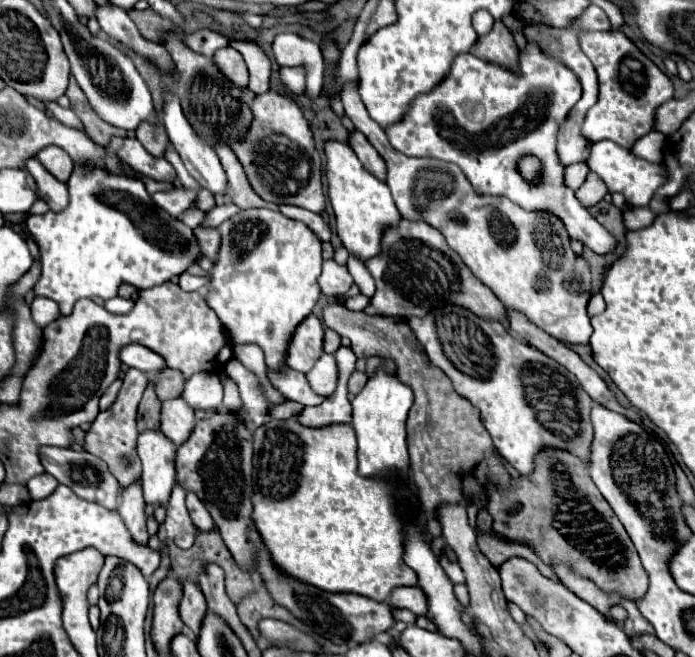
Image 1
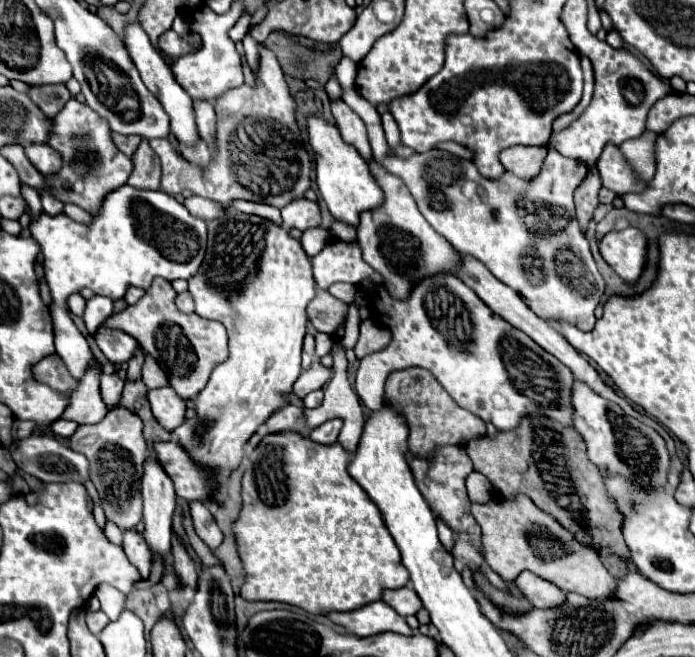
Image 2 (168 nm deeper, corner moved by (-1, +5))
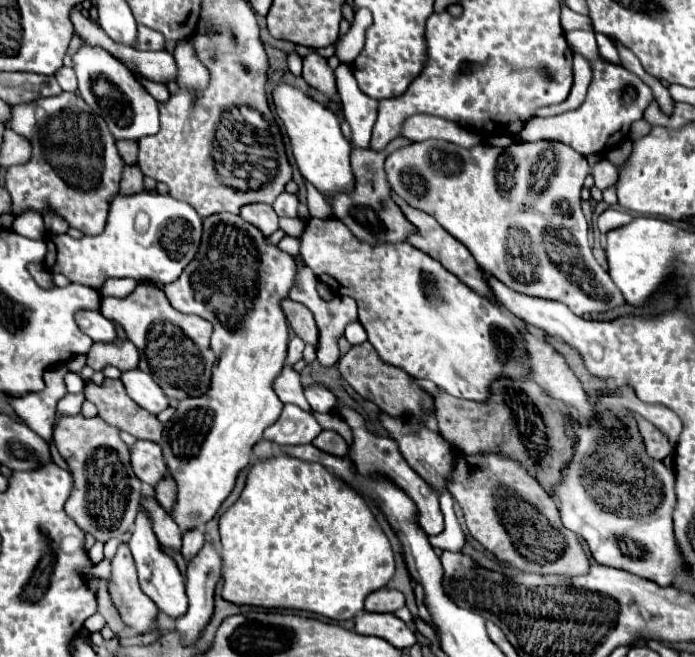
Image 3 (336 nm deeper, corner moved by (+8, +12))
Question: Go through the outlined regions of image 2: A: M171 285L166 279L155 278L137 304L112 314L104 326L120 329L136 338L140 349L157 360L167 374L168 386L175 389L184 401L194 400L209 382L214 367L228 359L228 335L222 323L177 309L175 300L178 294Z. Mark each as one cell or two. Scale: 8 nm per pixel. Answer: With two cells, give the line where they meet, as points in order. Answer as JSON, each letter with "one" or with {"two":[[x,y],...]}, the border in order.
{"A":"one"}

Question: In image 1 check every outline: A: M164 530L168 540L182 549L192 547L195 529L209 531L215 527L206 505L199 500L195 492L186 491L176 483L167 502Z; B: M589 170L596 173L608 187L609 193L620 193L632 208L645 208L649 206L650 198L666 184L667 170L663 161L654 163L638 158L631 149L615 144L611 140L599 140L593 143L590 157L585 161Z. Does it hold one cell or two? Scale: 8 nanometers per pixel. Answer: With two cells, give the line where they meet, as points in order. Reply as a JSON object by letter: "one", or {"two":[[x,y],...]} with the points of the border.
{"A":{"two":[[187,491],[184,503],[195,528]]},"B":"one"}

